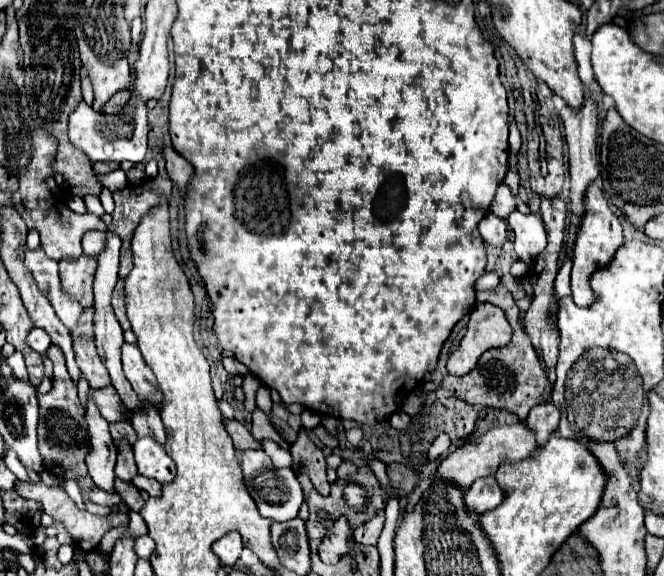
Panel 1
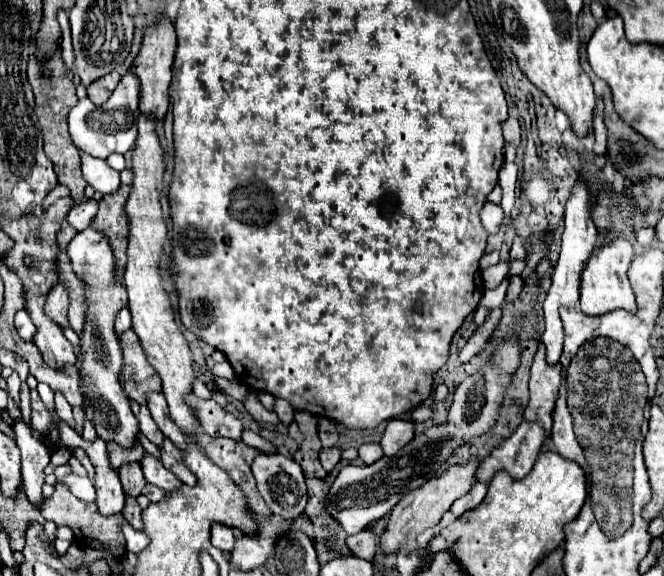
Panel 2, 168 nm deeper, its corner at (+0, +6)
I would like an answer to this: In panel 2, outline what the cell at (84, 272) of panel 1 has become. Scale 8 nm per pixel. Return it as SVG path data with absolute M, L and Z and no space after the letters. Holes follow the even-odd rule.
M57 282L47 298L47 316L57 322L61 328L67 328L67 308L69 308L69 292L63 282Z

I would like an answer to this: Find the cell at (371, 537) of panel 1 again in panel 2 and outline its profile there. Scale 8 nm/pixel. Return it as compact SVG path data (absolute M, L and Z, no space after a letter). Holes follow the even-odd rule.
M363 530L357 536L349 536L347 538L347 546L349 550L363 560L373 560L375 550L377 550L377 538L373 530Z

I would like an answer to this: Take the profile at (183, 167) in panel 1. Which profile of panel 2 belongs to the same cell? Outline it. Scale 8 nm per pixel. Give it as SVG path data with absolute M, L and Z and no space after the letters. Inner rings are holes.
M161 22L157 28L151 28L145 32L143 46L139 56L135 58L135 74L141 80L141 104L139 110L141 114L151 116L155 122L165 120L167 104L169 104L169 82L171 82L171 64L173 64L173 54L175 54L177 38L171 22Z

